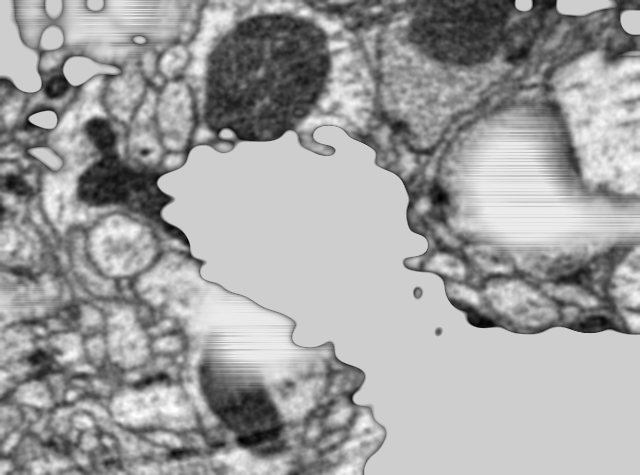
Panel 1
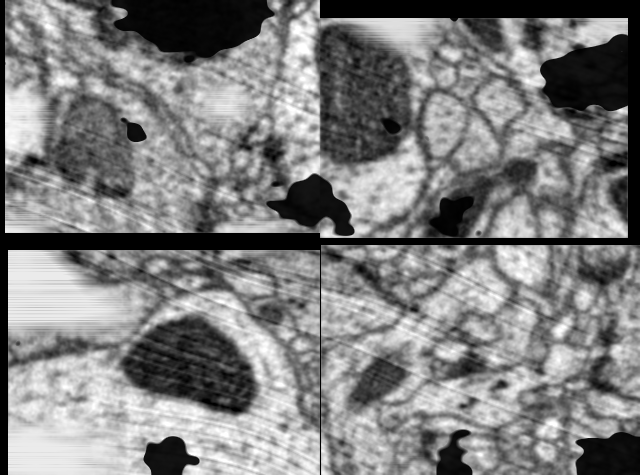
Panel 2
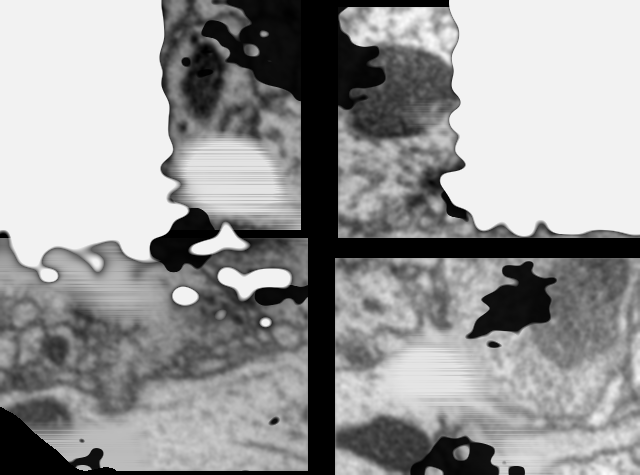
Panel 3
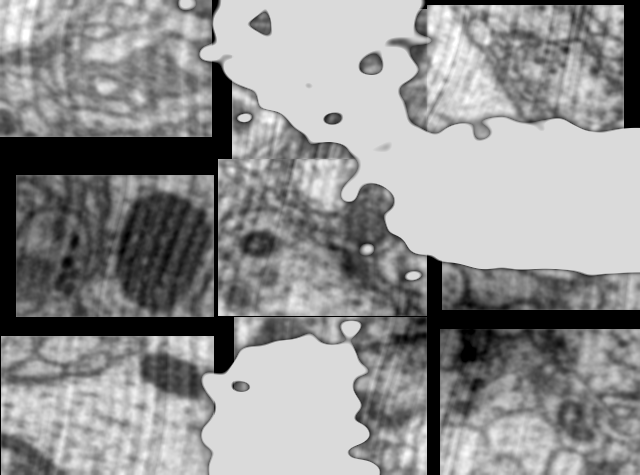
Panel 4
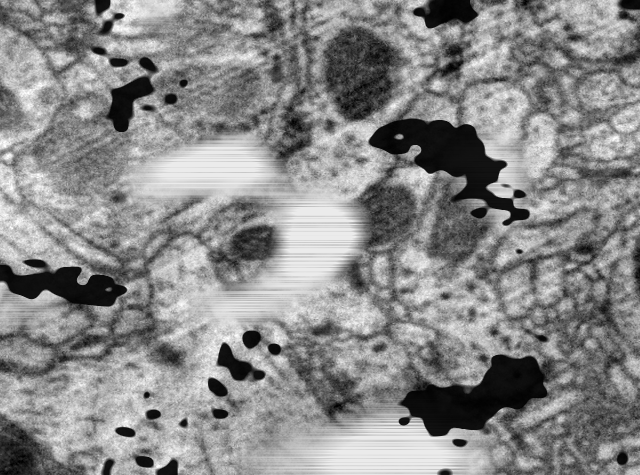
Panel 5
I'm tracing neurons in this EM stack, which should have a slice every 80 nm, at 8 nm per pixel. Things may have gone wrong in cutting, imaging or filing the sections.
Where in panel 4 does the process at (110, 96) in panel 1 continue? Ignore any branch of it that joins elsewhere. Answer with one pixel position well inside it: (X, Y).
(527, 435)

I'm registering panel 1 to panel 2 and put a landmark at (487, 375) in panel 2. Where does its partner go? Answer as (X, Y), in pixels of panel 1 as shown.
(138, 370)

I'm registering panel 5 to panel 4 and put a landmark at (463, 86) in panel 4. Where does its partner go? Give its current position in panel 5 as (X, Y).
(265, 395)

